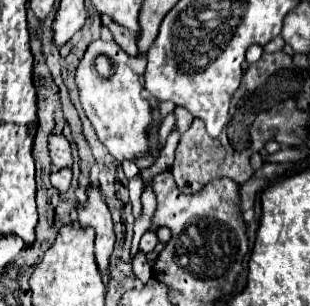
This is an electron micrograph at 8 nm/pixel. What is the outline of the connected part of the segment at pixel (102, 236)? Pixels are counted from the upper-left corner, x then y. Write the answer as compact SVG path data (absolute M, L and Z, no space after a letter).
M90 181L86 189L86 203L78 205L78 221L94 227L96 231L96 263L104 275L108 275L108 259L114 247L114 231L112 219L106 201L102 199L102 191L96 181Z

